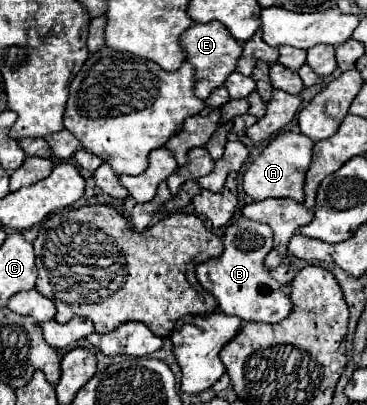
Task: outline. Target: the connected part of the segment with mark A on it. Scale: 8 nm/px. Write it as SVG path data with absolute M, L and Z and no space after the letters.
M279 132L245 170L243 192L253 200L293 198L297 202L303 202L303 178L311 162L311 150L313 150L313 140L307 138L305 134Z

